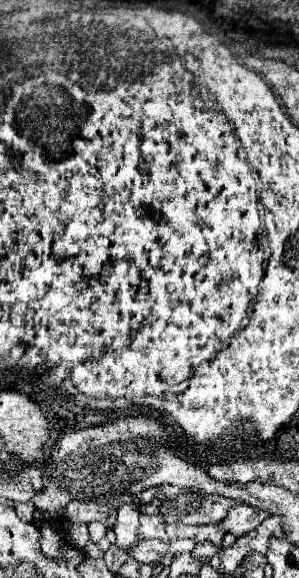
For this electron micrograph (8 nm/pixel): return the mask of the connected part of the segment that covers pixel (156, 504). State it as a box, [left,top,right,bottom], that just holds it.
[140,485,242,525]

